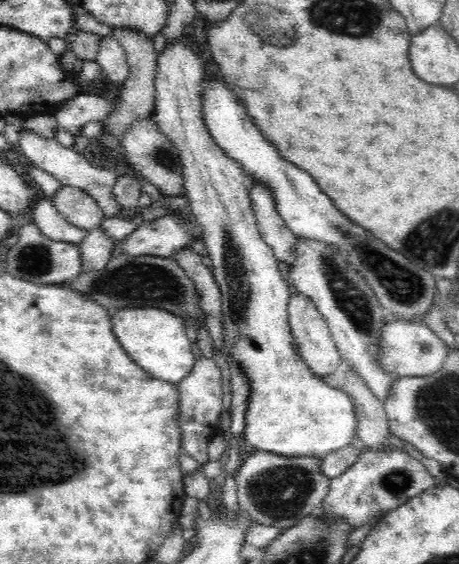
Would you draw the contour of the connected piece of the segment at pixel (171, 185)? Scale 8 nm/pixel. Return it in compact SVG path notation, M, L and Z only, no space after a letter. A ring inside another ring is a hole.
M152 117L136 119L132 123L132 127L124 133L122 147L125 151L126 161L132 165L139 175L155 185L163 195L170 197L185 195L185 181L179 151L169 140L169 137L158 129Z

